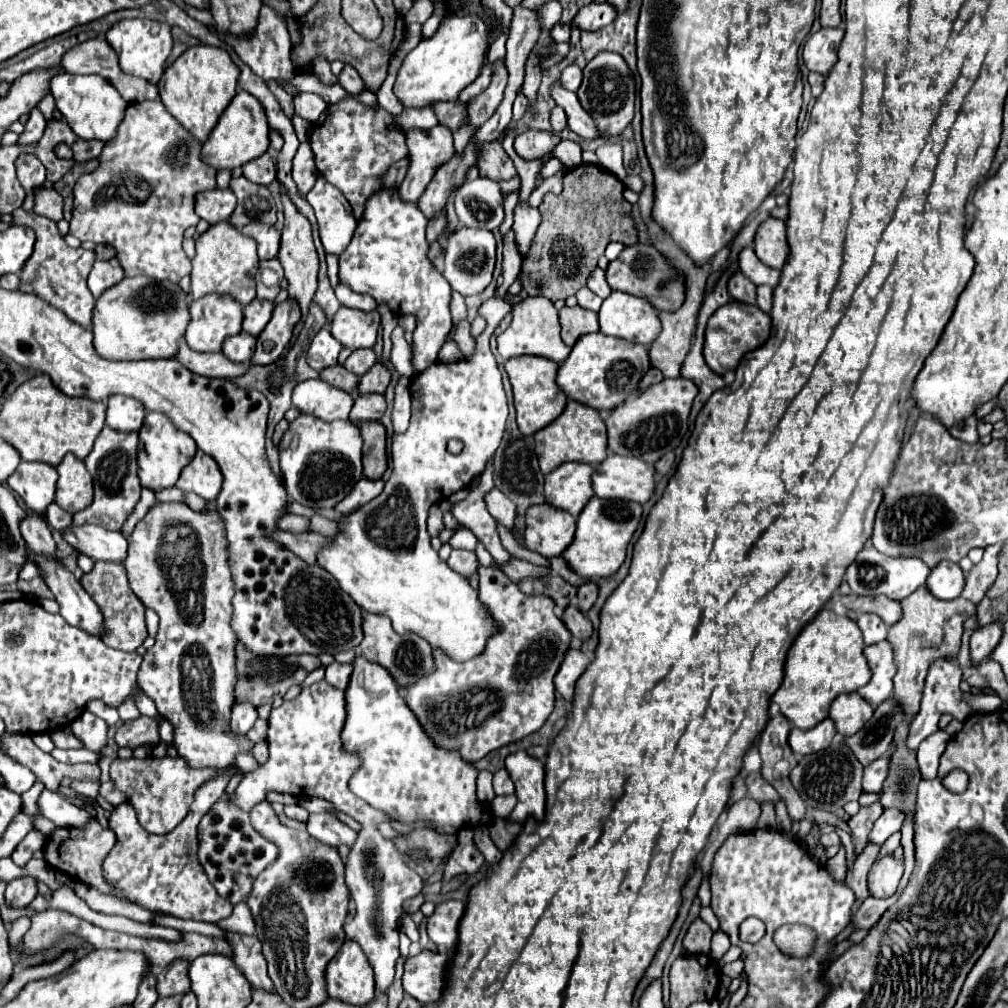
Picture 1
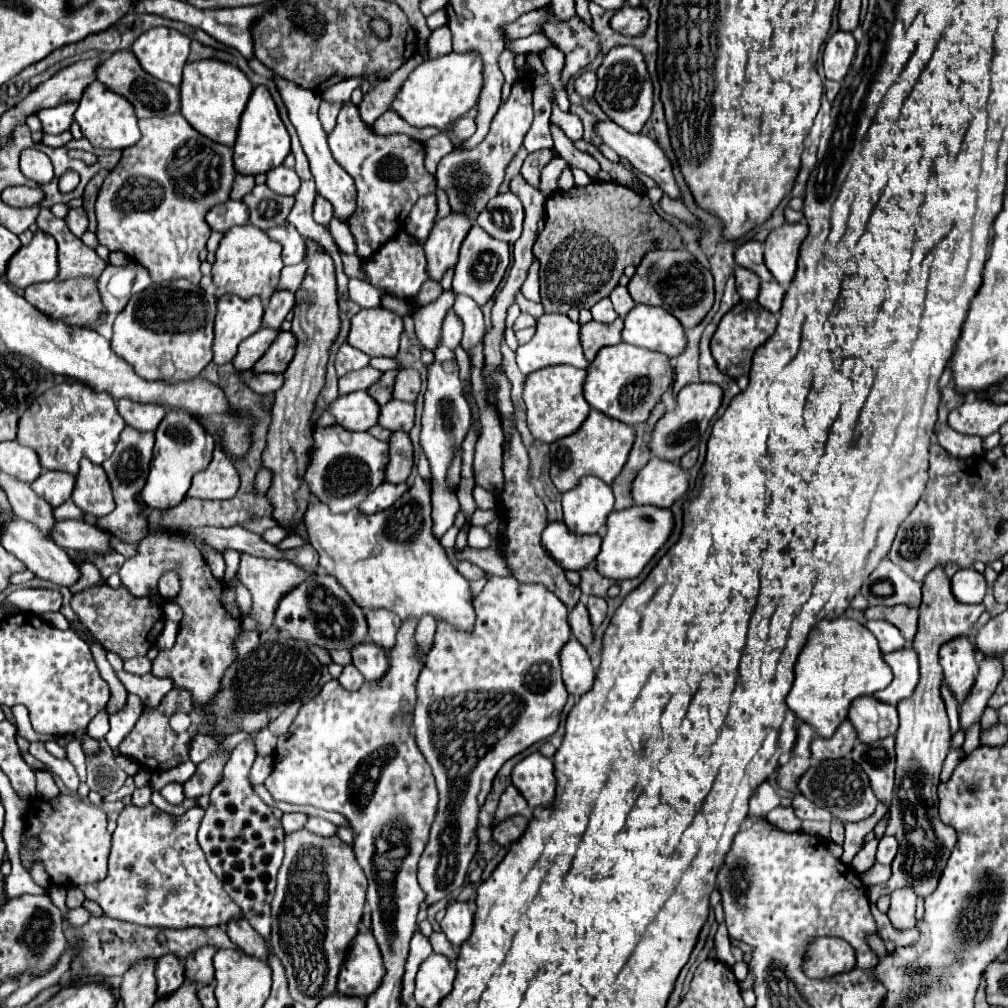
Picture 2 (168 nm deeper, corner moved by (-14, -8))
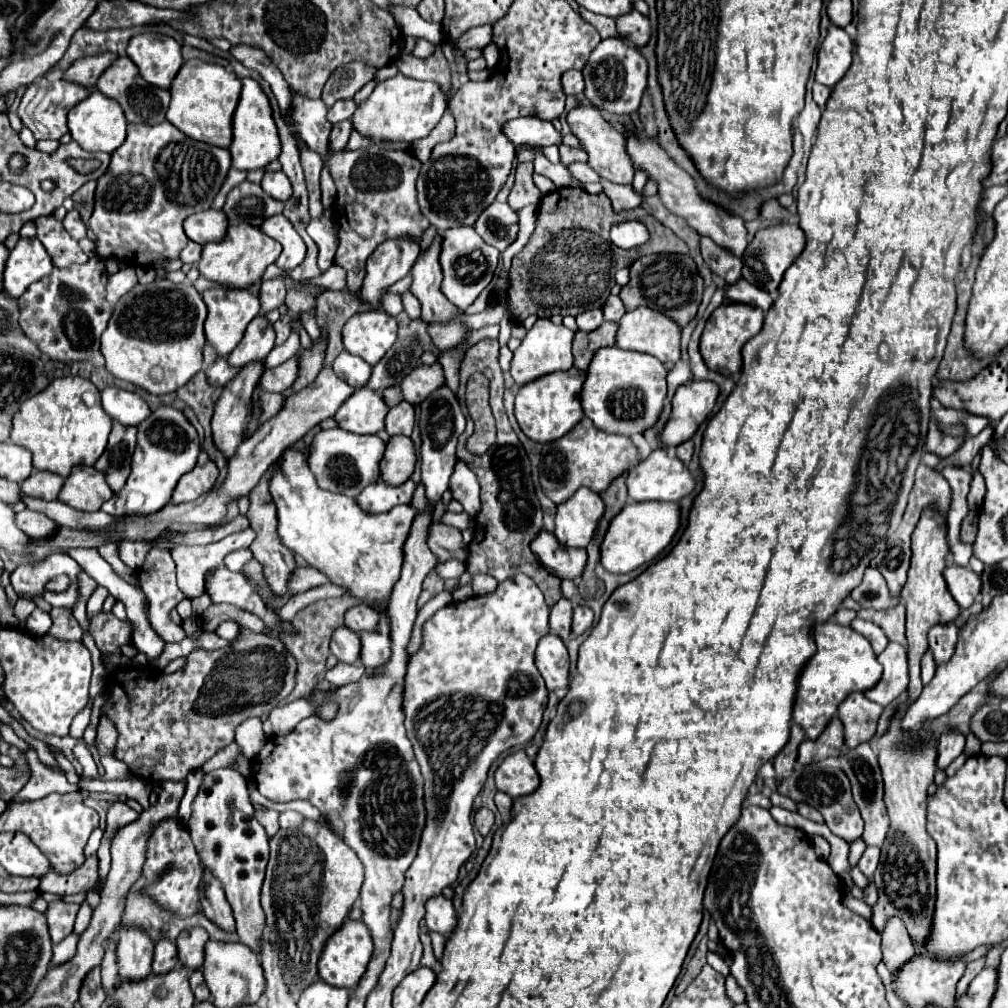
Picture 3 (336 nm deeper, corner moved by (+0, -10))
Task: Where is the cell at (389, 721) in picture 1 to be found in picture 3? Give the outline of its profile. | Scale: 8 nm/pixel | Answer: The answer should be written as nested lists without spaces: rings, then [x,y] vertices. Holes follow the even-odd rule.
[[[338,627],[330,639],[330,651],[332,651],[332,655],[336,655],[338,661],[358,663],[360,635],[350,631],[348,627]]]

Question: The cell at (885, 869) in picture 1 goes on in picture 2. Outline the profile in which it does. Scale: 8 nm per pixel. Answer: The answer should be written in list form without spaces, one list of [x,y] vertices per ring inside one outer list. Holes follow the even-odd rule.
[[[896,889],[890,893],[888,917],[894,927],[898,929],[914,927],[916,923],[914,911],[916,911],[916,893],[912,893],[912,889]]]

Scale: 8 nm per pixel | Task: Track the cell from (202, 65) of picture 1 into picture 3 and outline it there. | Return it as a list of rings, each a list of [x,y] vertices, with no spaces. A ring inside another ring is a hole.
[[[190,59],[178,71],[172,83],[172,101],[168,109],[168,121],[174,123],[184,135],[192,139],[216,145],[216,147],[230,147],[232,143],[232,115],[236,111],[240,99],[242,81],[220,65],[204,63],[200,59]]]

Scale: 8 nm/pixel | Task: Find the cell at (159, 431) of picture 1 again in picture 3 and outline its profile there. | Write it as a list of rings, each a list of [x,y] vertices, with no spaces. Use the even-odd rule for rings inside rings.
[[[172,405],[158,407],[138,425],[138,441],[136,451],[132,455],[132,473],[126,485],[100,509],[114,517],[132,513],[148,515],[160,511],[170,501],[178,479],[194,469],[198,453],[200,453],[198,433],[194,425],[184,417],[184,413],[174,409]]]

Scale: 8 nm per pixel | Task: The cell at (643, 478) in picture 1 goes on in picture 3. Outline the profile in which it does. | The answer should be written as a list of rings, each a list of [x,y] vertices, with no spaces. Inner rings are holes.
[[[656,449],[656,451],[652,451],[652,455],[648,459],[640,461],[636,467],[632,467],[628,471],[626,485],[628,485],[628,497],[636,503],[640,503],[640,501],[680,501],[682,497],[686,497],[688,493],[694,491],[696,481],[680,459],[672,457],[664,449]]]

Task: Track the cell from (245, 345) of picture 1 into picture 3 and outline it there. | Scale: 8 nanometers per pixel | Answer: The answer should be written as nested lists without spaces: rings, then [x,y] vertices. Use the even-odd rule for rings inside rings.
[[[258,315],[246,329],[246,335],[238,343],[238,347],[228,355],[228,363],[232,367],[244,367],[254,361],[264,361],[266,355],[272,351],[276,341],[274,327],[262,315]]]

